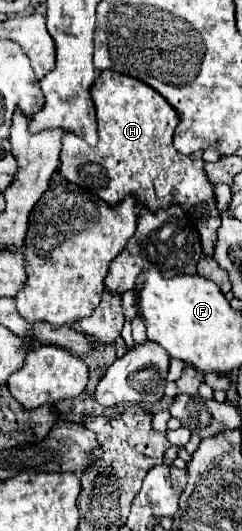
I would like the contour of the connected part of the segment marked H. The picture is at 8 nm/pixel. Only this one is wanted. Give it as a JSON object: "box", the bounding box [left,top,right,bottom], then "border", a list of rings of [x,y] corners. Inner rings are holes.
{"box":[60,71,220,257],"border":[[[102,71],[98,75],[96,83],[92,85],[92,99],[96,105],[100,141],[96,147],[90,147],[80,137],[66,133],[62,137],[62,153],[60,153],[62,177],[86,191],[96,193],[110,207],[118,205],[128,195],[132,195],[140,205],[148,207],[150,211],[168,209],[170,205],[180,205],[182,209],[186,209],[186,215],[196,225],[204,255],[210,257],[214,251],[220,213],[216,209],[214,187],[204,173],[202,157],[200,155],[182,157],[180,153],[176,153],[176,149],[172,145],[172,135],[174,135],[174,129],[178,123],[178,113],[174,113],[170,103],[160,93],[154,93],[154,89],[150,89],[146,83],[132,79],[128,75],[118,75],[116,71]]]}

